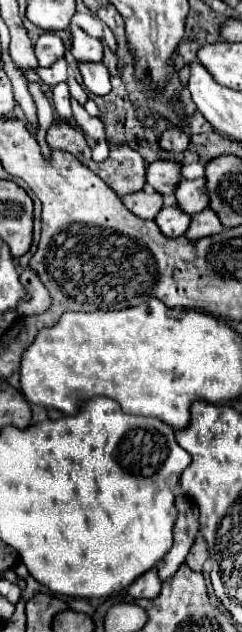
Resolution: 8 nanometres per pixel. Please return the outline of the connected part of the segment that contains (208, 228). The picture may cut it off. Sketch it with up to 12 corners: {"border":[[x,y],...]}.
{"border":[[213,210],[191,216],[187,238],[215,236],[223,230]]}

